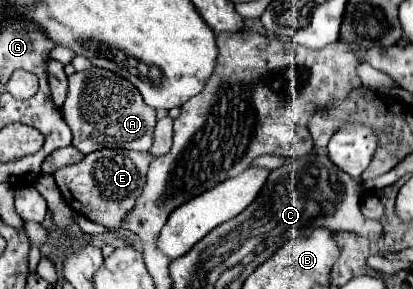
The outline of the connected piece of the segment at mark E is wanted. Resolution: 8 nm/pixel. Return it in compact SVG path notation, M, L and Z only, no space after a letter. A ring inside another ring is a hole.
M99 149L85 155L81 163L67 169L59 169L53 177L59 185L65 203L73 211L97 223L103 223L109 229L117 229L123 217L133 209L135 199L141 195L147 169L153 159L155 157L151 153L139 153L129 149ZM87 169L91 169L91 173Z

